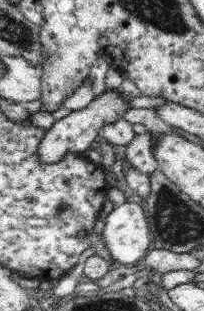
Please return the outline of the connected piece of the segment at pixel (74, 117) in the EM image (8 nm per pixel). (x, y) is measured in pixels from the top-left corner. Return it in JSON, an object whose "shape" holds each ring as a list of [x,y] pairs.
{"shape":[[[108,90],[100,98],[95,98],[86,108],[73,111],[62,119],[54,121],[37,145],[37,159],[43,165],[51,165],[65,159],[69,154],[81,154],[93,148],[99,138],[98,129],[105,123],[115,121],[116,117],[127,108],[131,107],[123,97]]]}

